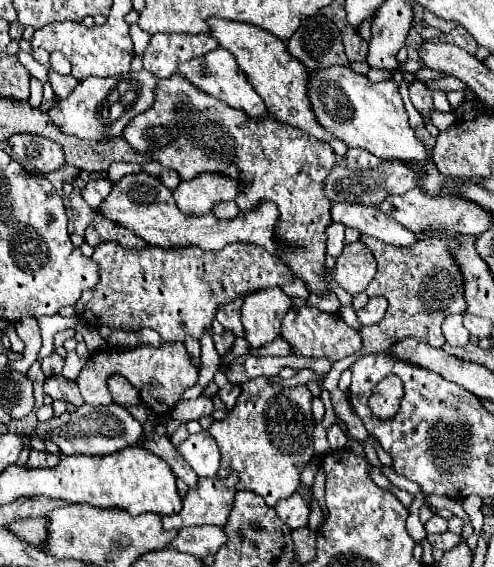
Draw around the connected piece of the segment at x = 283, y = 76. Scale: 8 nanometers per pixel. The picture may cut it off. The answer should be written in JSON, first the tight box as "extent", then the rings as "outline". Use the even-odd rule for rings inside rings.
{"extent":[207,18,347,156],"outline":[[[209,18],[209,32],[207,34],[217,40],[219,48],[225,48],[235,56],[239,68],[245,72],[245,76],[249,78],[255,92],[263,98],[269,114],[273,114],[281,122],[287,122],[295,128],[309,132],[311,136],[315,136],[319,140],[329,142],[337,156],[345,156],[347,146],[339,138],[325,132],[317,124],[317,120],[311,112],[311,106],[307,100],[307,90],[305,90],[309,72],[303,70],[303,64],[297,62],[297,58],[293,58],[289,54],[287,46],[279,38],[275,38],[273,34],[269,34],[257,26],[249,26],[243,22],[229,22],[223,18]]]}

